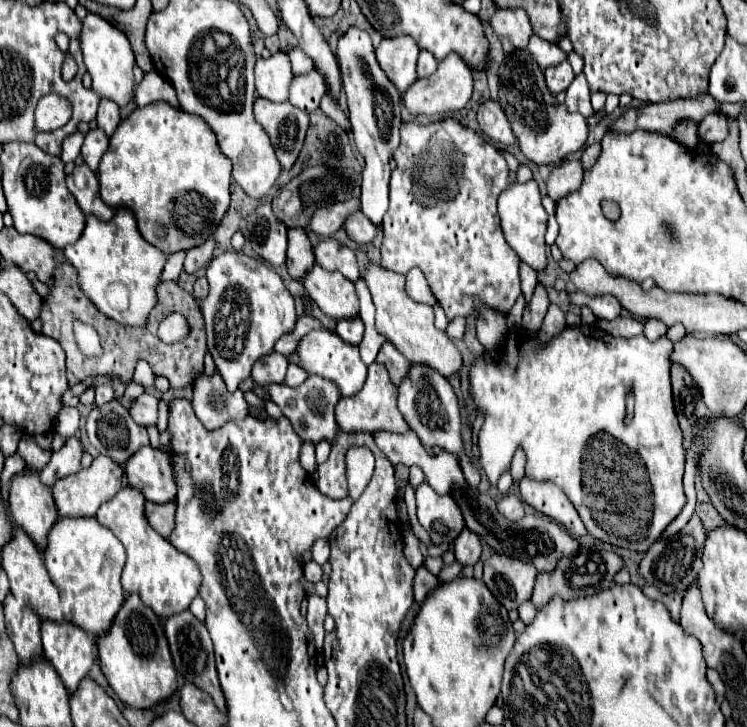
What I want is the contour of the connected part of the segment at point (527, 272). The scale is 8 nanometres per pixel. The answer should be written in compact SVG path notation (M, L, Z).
M520 264L520 278L522 278L522 294L524 294L524 298L526 298L526 304L528 304L528 300L530 300L530 296L532 296L532 292L534 292L534 288L536 288L536 284L538 284L538 280L536 280L536 272L528 266L528 264Z

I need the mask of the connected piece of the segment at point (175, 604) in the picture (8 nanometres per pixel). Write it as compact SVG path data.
M122 488L114 500L102 504L98 510L96 520L110 528L114 536L122 542L126 548L126 564L122 570L122 588L126 594L136 592L140 600L152 608L152 612L160 618L168 618L172 614L188 610L190 602L198 596L202 574L194 560L186 558L182 552L178 552L166 538L158 536L154 528L146 522L144 516L144 496L142 492L136 492L136 488Z

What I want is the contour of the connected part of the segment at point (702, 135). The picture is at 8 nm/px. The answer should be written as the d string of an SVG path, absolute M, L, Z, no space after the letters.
M708 114L700 124L698 124L698 140L702 144L714 144L724 140L728 134L728 124L726 118L720 114Z

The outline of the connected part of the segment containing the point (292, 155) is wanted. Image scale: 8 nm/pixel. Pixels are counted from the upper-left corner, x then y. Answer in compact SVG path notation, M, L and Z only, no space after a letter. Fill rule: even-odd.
M256 98L254 116L270 136L282 168L288 170L302 150L308 114L300 108L294 108L290 102L270 102Z

